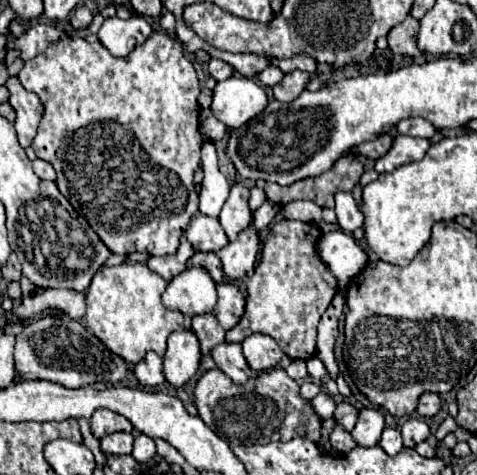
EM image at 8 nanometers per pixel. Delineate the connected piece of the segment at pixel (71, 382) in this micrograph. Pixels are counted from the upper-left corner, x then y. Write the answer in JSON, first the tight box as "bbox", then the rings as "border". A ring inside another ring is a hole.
{"bbox":[14,316,130,388],"border":[[[68,316],[60,318],[42,318],[32,326],[26,326],[16,336],[16,350],[14,350],[16,370],[30,380],[50,380],[64,384],[66,388],[82,388],[94,382],[110,382],[120,384],[126,380],[130,372],[130,364],[110,352],[86,326],[78,320]]]}

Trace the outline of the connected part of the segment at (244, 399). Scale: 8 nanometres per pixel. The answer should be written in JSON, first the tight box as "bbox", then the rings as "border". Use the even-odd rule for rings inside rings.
{"bbox":[194,368,322,444],"border":[[[214,368],[208,370],[196,384],[194,388],[194,404],[198,408],[200,418],[210,426],[222,440],[228,444],[268,444],[272,440],[290,440],[294,434],[296,436],[308,436],[308,440],[318,442],[322,434],[322,418],[318,412],[312,408],[310,400],[300,396],[300,384],[292,380],[282,368],[270,368],[264,372],[258,372],[254,378],[250,378],[244,384],[234,384],[222,370]]]}

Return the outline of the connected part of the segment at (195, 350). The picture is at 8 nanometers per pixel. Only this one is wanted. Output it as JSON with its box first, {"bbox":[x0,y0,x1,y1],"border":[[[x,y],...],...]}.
{"bbox":[164,330,200,386],"border":[[[192,330],[172,332],[168,336],[168,350],[164,354],[164,374],[172,386],[188,382],[200,364],[200,342]]]}

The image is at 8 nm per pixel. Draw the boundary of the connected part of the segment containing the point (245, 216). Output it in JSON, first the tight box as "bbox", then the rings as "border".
{"bbox":[220,182,252,240],"border":[[[236,182],[230,188],[230,196],[226,200],[226,204],[222,206],[220,212],[220,224],[226,232],[226,236],[230,240],[236,240],[236,236],[250,224],[252,220],[252,212],[248,206],[248,198],[250,198],[250,190],[248,186],[244,186],[242,182]]]}

